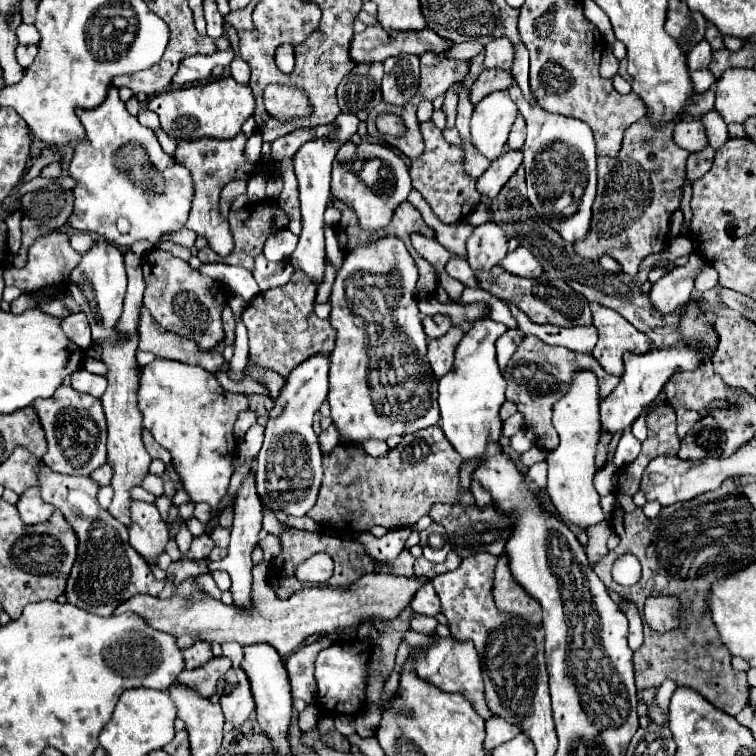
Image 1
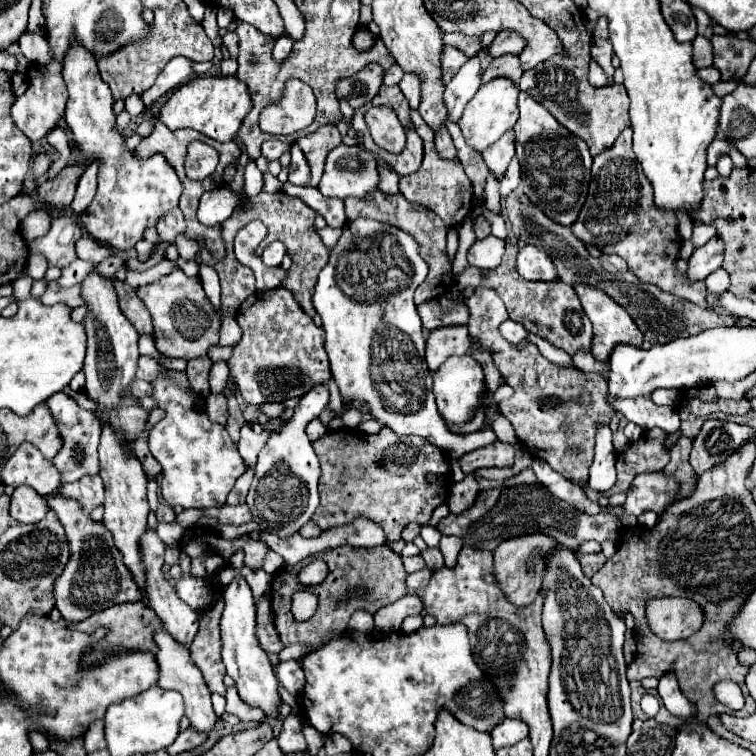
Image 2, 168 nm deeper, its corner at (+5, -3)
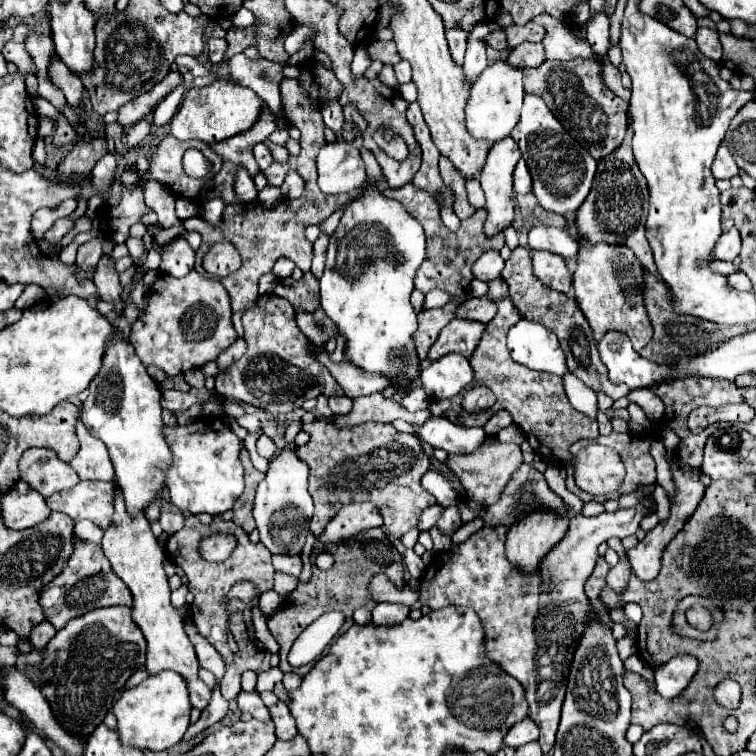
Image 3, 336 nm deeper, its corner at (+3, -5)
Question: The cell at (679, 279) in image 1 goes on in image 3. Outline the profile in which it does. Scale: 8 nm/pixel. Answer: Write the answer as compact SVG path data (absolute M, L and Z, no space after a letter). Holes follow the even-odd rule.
M732 227L730 231L724 231L716 243L714 249L714 257L722 259L722 261L734 261L740 253L740 231L736 231L736 227Z

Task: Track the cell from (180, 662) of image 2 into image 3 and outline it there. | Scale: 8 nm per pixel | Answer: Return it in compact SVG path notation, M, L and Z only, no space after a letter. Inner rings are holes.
M116 491L114 519L112 519L110 529L104 533L102 551L112 565L112 571L126 583L126 587L130 589L130 593L134 597L132 619L142 629L142 633L148 641L148 661L146 661L148 673L156 675L156 673L166 671L166 669L182 673L182 677L186 679L188 689L190 689L192 705L202 711L208 705L212 692L198 679L198 667L196 667L198 659L196 659L192 643L188 641L188 637L184 633L184 627L182 627L184 619L182 619L180 611L174 609L170 603L168 577L166 577L164 567L162 567L166 553L164 553L162 545L158 545L156 537L152 535L148 519L144 515L138 515L136 519L132 519L126 513L124 499L122 499L120 491Z

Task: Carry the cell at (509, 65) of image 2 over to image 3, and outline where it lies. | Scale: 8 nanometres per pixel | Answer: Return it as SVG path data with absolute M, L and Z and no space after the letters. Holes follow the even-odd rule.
M522 43L520 47L510 49L510 57L508 57L508 63L512 63L514 67L520 67L520 69L538 67L544 61L546 61L546 55L544 55L542 43Z

